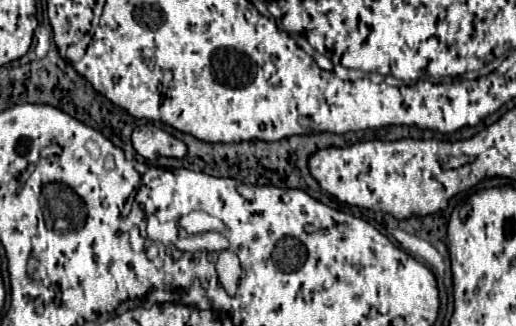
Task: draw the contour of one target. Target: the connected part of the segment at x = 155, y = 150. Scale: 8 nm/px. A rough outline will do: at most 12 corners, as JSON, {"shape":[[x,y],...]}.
{"shape":[[153,123],[133,131],[133,147],[145,159],[183,159],[183,141]]}

